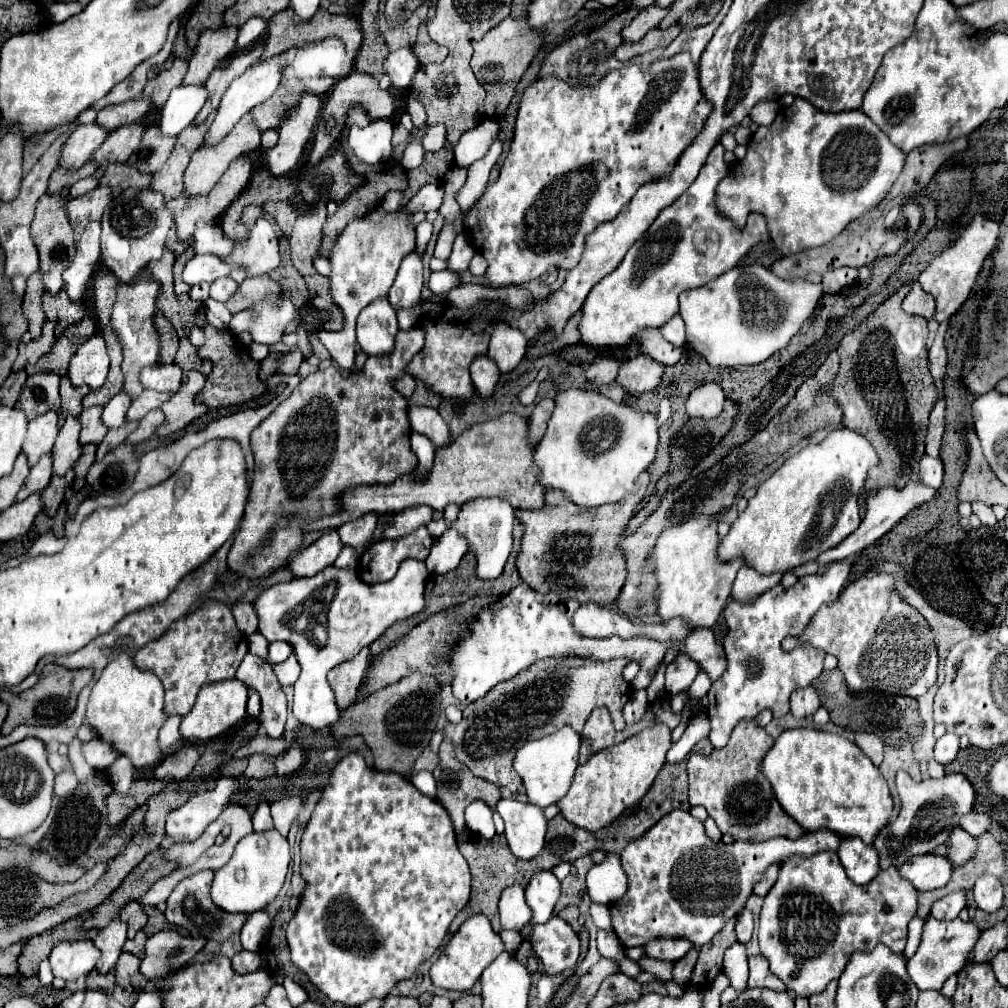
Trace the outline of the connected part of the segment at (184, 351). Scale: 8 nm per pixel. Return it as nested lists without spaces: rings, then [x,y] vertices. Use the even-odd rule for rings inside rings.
[[[180,340],[180,348],[178,348],[178,356],[174,360],[184,372],[190,372],[190,370],[198,370],[202,374],[208,374],[210,372],[210,362],[202,360],[198,356],[198,352],[192,352],[192,344],[190,340]]]

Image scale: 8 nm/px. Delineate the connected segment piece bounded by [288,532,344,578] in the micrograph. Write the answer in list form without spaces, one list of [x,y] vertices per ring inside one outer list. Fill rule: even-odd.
[[[330,532],[330,534],[324,534],[322,538],[318,538],[312,546],[304,548],[302,552],[298,552],[288,568],[296,574],[296,576],[314,576],[316,572],[320,572],[320,568],[326,568],[326,566],[332,566],[336,556],[342,552],[344,544],[338,536],[338,532]]]

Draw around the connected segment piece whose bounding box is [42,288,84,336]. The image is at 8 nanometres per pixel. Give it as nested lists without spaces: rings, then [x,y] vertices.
[[[64,288],[56,296],[50,296],[46,292],[44,298],[42,298],[42,306],[44,306],[46,318],[56,322],[56,336],[60,336],[60,332],[68,324],[78,324],[78,320],[84,316],[84,306],[70,302],[68,300],[68,294],[64,292]]]

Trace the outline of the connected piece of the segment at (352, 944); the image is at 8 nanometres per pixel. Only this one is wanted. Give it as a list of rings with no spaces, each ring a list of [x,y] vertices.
[[[358,754],[344,756],[332,770],[330,784],[326,786],[320,802],[316,804],[308,826],[304,828],[300,848],[302,848],[302,870],[300,872],[306,880],[306,892],[300,898],[300,906],[286,928],[286,940],[288,940],[288,948],[292,952],[292,962],[302,972],[306,972],[310,982],[320,992],[324,992],[332,1002],[340,1002],[346,1006],[360,1006],[372,998],[384,998],[384,996],[388,996],[388,992],[394,984],[398,984],[400,980],[412,978],[416,968],[420,964],[424,964],[426,960],[430,960],[432,954],[438,950],[438,946],[442,944],[442,940],[448,932],[450,922],[466,906],[468,896],[470,896],[468,862],[464,860],[464,856],[458,850],[456,832],[454,832],[454,826],[452,826],[450,816],[444,810],[444,806],[440,806],[436,800],[420,794],[400,774],[386,774],[386,772],[378,772],[378,770],[370,768],[364,762],[364,758]]]

